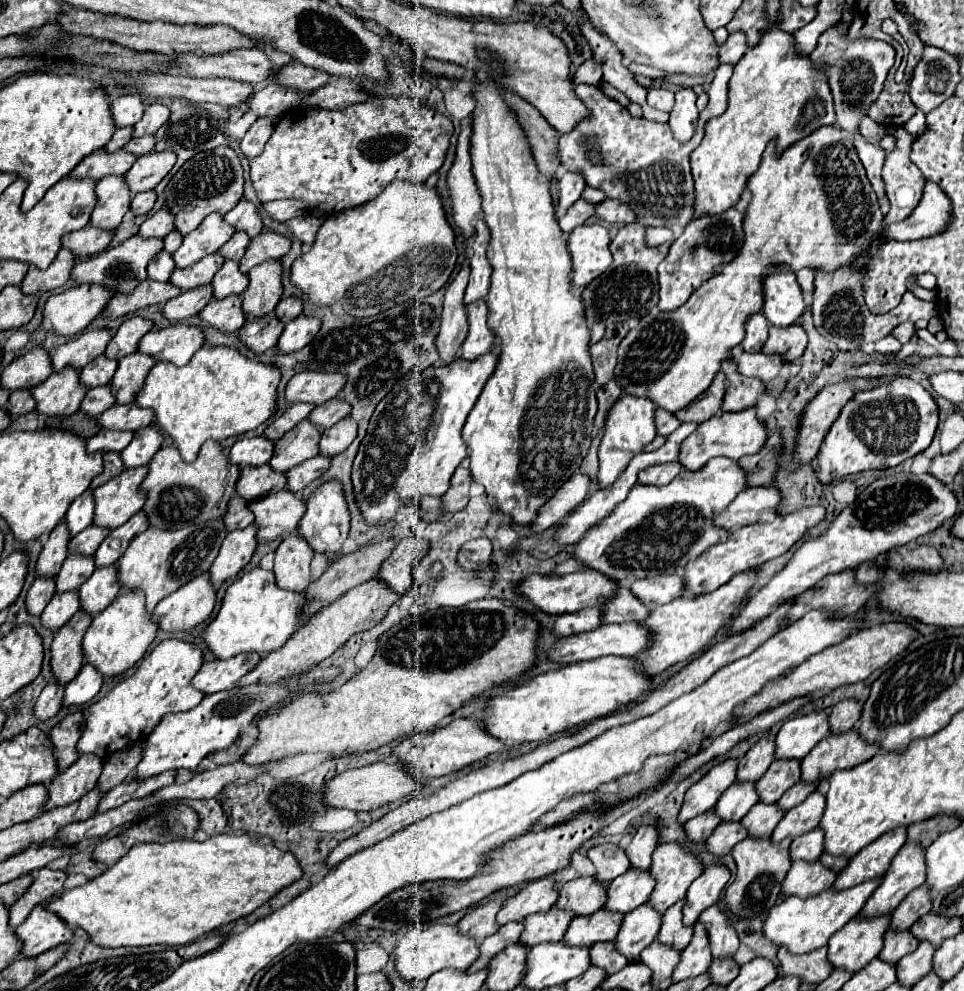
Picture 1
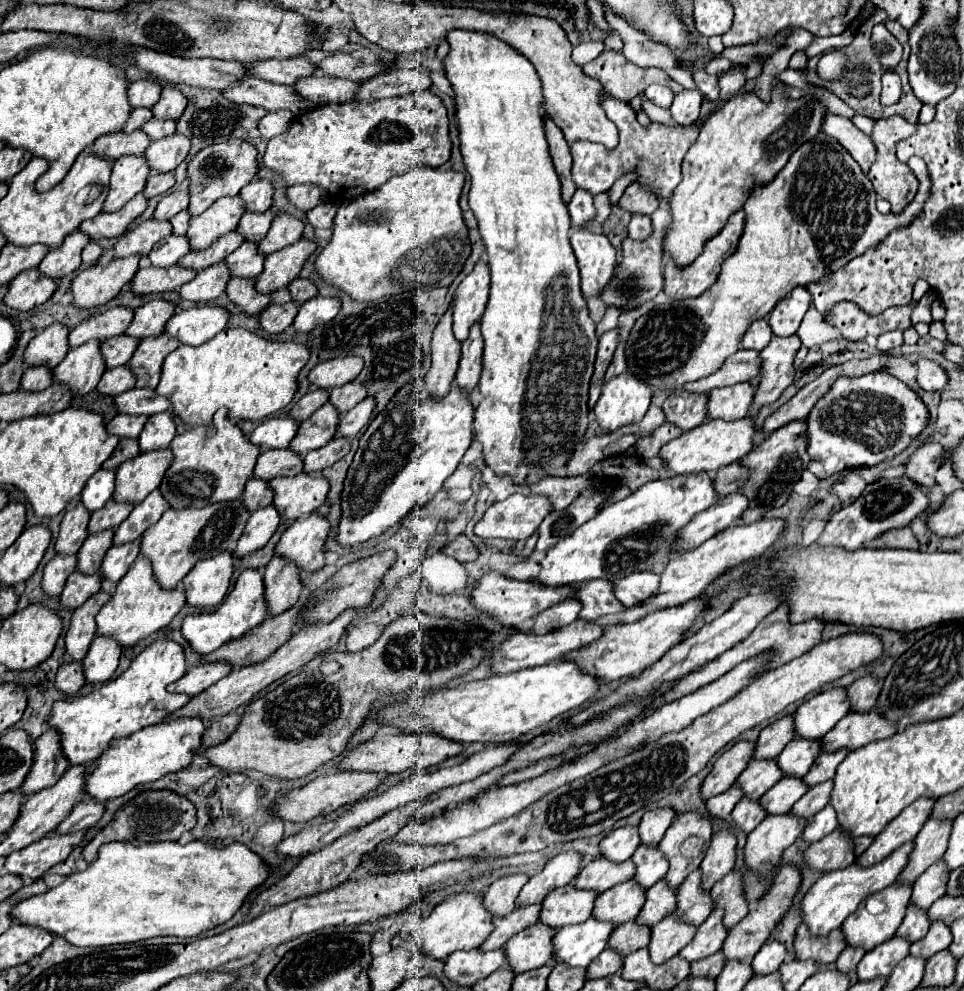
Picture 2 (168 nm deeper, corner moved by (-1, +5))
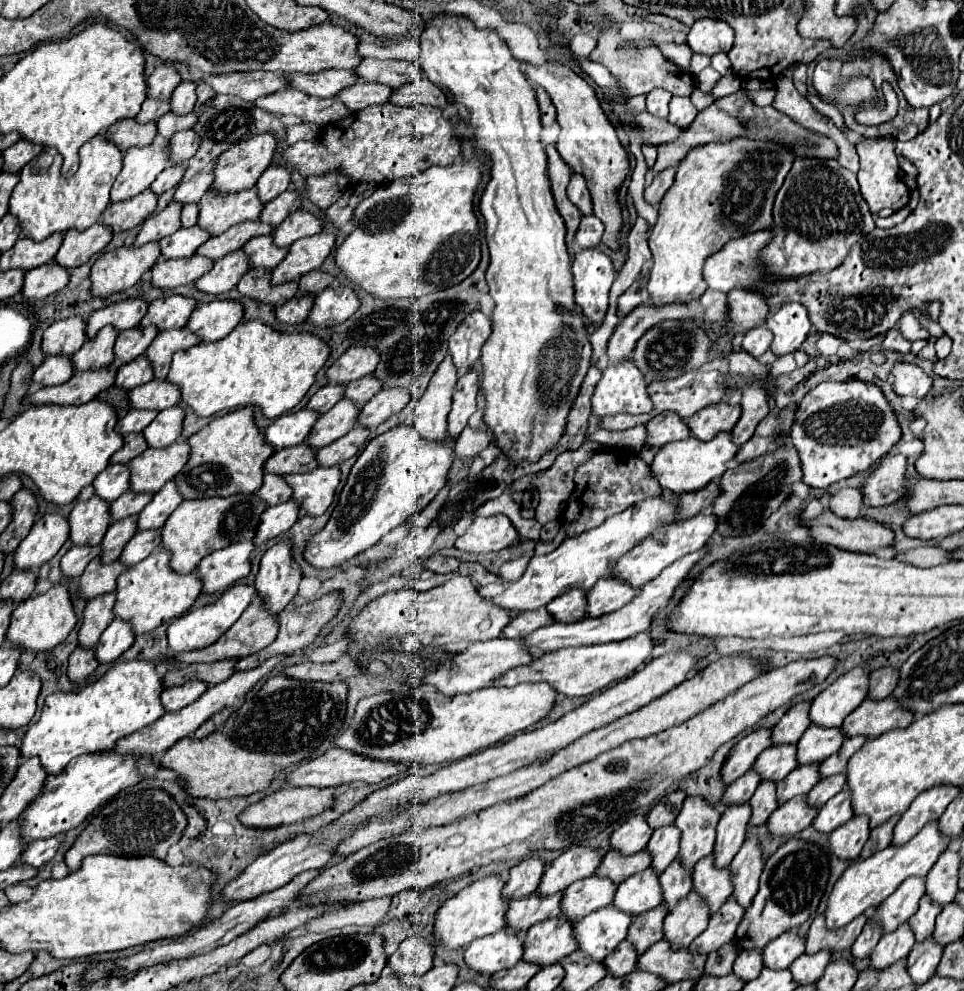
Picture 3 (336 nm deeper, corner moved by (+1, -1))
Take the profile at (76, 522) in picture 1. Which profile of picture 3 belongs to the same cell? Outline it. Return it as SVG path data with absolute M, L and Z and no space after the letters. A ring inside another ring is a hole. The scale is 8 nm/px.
M110 464L94 478L94 494L106 502L114 502L128 490L128 478L130 470L126 464Z

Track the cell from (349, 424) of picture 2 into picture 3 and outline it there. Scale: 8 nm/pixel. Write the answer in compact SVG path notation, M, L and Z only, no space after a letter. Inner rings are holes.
M382 390L378 392L370 402L366 402L358 414L358 426L374 430L378 424L382 424L392 414L400 412L410 402L410 394L406 390Z

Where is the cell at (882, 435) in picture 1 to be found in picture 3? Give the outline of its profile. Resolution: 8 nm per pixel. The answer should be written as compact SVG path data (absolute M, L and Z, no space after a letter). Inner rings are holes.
M856 378L848 382L822 382L816 388L812 388L798 402L796 420L790 430L790 442L796 446L802 462L802 472L804 472L802 480L812 488L828 488L830 484L842 478L868 470L882 456L886 456L900 438L902 438L902 428L884 392L874 382L862 382Z

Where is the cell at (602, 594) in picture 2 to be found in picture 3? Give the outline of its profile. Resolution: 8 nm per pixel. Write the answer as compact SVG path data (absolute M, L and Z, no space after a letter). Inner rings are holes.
M574 588L574 590L568 590L566 594L554 598L546 608L550 610L550 614L554 614L554 618L558 622L578 622L588 616L586 606L588 606L586 592Z

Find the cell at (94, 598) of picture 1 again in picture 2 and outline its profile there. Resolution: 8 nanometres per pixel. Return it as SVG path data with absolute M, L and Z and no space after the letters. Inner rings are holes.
M134 540L134 542L128 542L128 544L120 544L120 546L112 546L106 552L102 568L100 568L102 576L106 580L118 582L128 572L128 568L138 558L138 554L140 554L140 540Z

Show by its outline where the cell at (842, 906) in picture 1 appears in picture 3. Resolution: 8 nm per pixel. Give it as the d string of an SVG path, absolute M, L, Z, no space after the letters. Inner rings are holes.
M932 822L932 824L926 824L910 842L906 842L902 846L888 846L886 850L882 850L866 860L852 862L842 872L842 876L836 880L832 892L826 900L826 910L824 910L826 928L836 930L836 928L846 926L856 916L864 914L866 910L874 908L878 902L888 898L906 878L926 876L928 870L934 866L934 862L946 848L948 848L946 838L942 838L938 834L938 824Z

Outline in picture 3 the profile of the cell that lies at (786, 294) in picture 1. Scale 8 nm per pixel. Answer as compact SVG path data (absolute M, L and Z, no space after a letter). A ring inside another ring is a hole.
M788 302L788 304L780 306L778 312L774 312L766 320L766 326L774 334L770 350L776 356L794 352L806 340L810 328L812 328L806 306L802 306L798 302Z

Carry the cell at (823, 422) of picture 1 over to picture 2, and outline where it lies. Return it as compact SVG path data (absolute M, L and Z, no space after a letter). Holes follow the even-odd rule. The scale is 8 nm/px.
M800 420L800 422L786 424L784 428L778 428L776 432L772 432L760 446L756 446L752 452L748 452L748 456L744 456L740 460L750 470L748 482L742 484L742 488L740 488L740 492L744 492L744 496L748 496L748 500L750 500L748 510L740 518L742 524L752 524L752 522L764 518L766 512L780 508L788 500L794 484L800 480L802 472L806 470L806 466L810 462L806 446L808 446L806 422Z

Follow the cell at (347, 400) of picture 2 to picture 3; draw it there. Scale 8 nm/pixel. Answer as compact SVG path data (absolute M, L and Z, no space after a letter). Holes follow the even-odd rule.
M366 376L356 382L348 382L344 390L344 398L352 400L358 406L364 406L380 390L382 390L382 384L374 376Z

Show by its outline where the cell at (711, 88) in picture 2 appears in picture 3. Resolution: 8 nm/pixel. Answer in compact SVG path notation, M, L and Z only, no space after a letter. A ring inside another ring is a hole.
M728 74L728 76L722 76L716 86L710 90L710 94L714 98L724 98L724 96L730 96L730 94L736 94L738 90L742 88L742 80L734 74Z

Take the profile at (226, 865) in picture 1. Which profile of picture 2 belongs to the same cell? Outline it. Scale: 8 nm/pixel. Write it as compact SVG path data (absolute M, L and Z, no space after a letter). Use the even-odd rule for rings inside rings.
M194 840L186 846L178 842L110 842L100 846L98 858L84 872L70 874L60 886L22 900L12 908L10 916L24 926L44 928L54 936L64 936L64 940L80 948L132 944L154 936L192 938L230 920L246 896L260 886L268 874L270 868L260 860L260 856L238 842L226 848L208 846L202 840Z

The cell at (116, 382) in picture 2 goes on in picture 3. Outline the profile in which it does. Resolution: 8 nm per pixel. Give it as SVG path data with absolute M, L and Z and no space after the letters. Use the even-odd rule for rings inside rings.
M138 356L130 364L124 364L116 370L114 386L124 388L124 390L132 390L136 386L150 382L152 378L154 378L154 374L150 370L150 362L146 362L146 356Z

